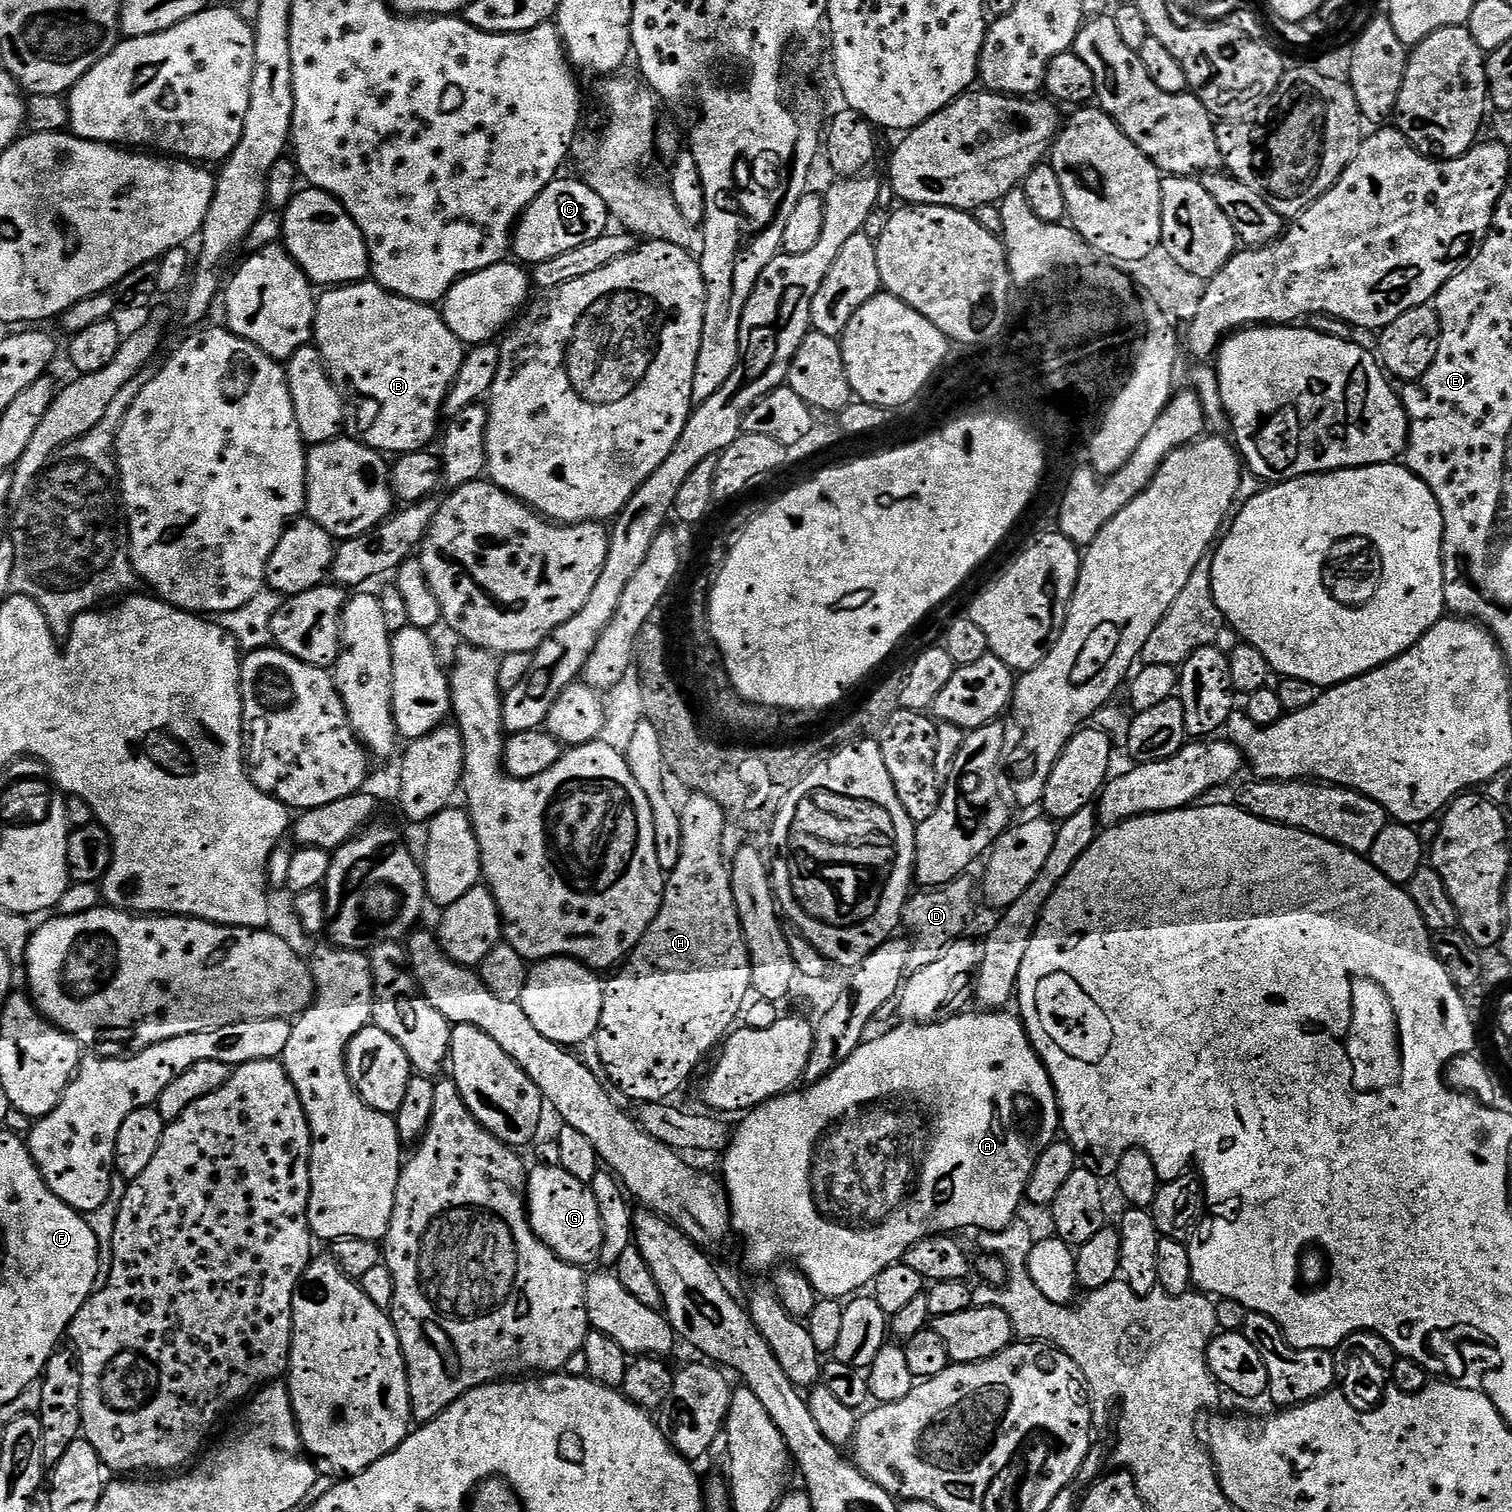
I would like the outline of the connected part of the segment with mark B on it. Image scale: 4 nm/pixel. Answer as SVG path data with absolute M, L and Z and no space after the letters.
M361 282L359 284L341 284L329 287L319 293L316 302L316 317L312 327L314 337L314 347L320 351L324 359L324 366L328 370L328 377L338 390L341 402L344 403L344 427L347 439L356 440L359 444L365 444L375 452L381 454L399 454L401 452L418 452L429 447L428 443L435 441L438 436L438 425L442 420L442 409L444 399L448 396L448 387L454 382L458 370L464 361L466 351L465 345L453 334L450 326L446 326L443 315L431 304L419 304L410 298L395 296L392 292L387 292L381 284L375 282Z

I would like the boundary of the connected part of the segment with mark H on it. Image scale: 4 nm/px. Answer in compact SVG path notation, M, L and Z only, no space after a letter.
M692 794L689 795L689 797L689 800L686 801L684 805L681 803L678 808L680 813L680 825L682 826L682 834L684 835L682 838L682 854L678 858L678 866L674 866L674 870L667 873L662 906L654 918L654 922L646 930L646 934L642 939L638 941L636 948L632 951L631 956L627 957L623 967L615 973L617 976L614 977L612 981L609 979L607 983L605 983L604 997L602 998L602 1018L598 1022L598 1030L594 1037L596 1052L600 1055L601 1066L604 1067L605 1073L603 1072L603 1075L607 1077L609 1081L612 1079L613 1082L620 1087L621 1093L619 1092L619 1095L621 1097L623 1097L622 1095L629 1096L630 1099L636 1100L635 1102L664 1102L672 1098L672 1095L691 1078L692 1071L703 1062L704 1055L706 1055L712 1047L715 1049L717 1045L729 1035L730 1029L737 1023L738 1017L743 1013L746 1007L746 1001L752 992L748 947L746 946L744 935L742 934L738 910L734 906L730 868L726 863L723 850L720 849L720 839L724 836L726 817L724 811L718 806L718 802L714 802L714 798L701 796L699 794Z

